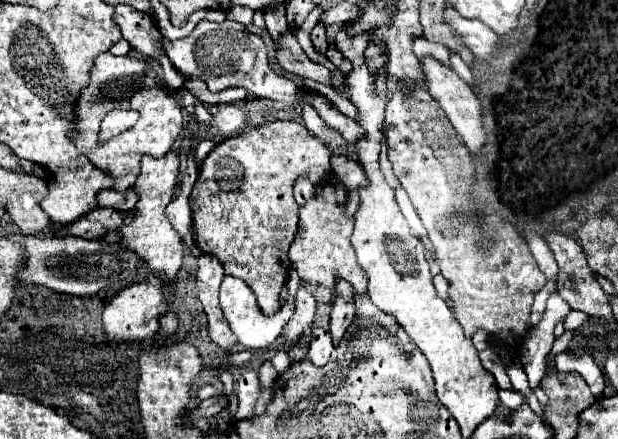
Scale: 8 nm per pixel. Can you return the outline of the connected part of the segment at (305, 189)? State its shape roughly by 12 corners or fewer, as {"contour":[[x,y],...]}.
{"contour":[[300,178],[294,186],[294,198],[302,206],[312,200],[316,188]]}

